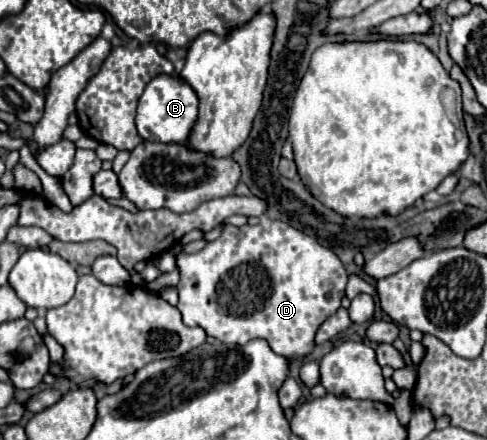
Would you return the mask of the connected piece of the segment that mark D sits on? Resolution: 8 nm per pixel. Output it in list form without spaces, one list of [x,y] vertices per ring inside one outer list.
[[[277,222],[273,228],[275,232],[263,232],[259,224],[243,228],[227,224],[217,240],[209,242],[195,254],[185,254],[175,248],[173,254],[181,274],[177,284],[177,308],[187,326],[197,324],[207,332],[207,336],[213,336],[223,344],[247,344],[253,338],[263,338],[279,356],[307,356],[315,348],[315,334],[321,322],[341,308],[347,270],[333,250],[321,246],[315,238],[301,234],[301,230],[293,230],[293,226],[283,222]]]

